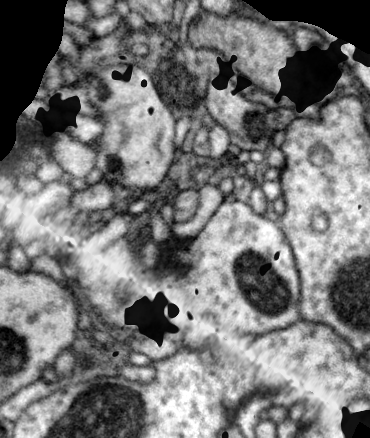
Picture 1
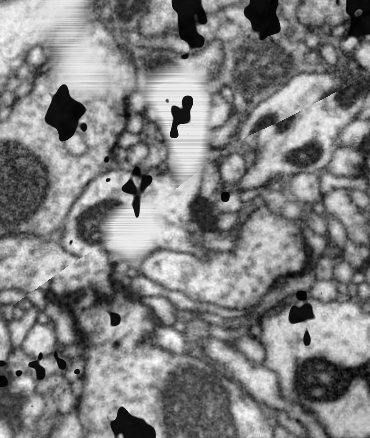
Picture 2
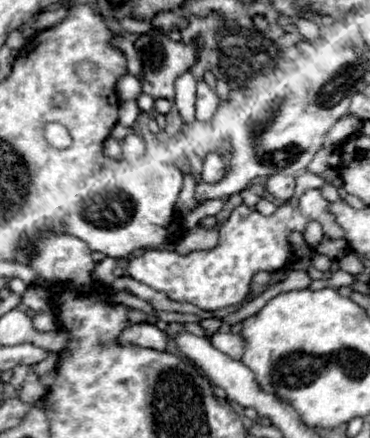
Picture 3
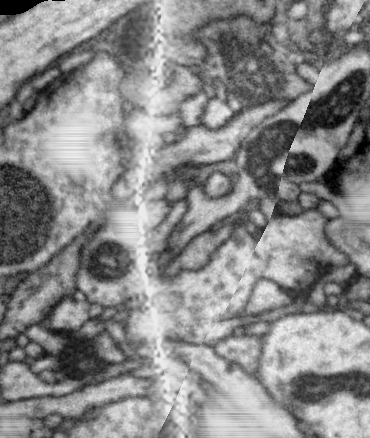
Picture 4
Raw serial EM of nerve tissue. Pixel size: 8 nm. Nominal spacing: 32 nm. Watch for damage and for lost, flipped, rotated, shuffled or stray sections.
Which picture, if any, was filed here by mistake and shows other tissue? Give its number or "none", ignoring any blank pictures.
none

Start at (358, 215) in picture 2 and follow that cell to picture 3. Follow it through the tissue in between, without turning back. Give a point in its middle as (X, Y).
(248, 244)

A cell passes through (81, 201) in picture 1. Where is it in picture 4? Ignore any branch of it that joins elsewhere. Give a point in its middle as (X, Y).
(286, 191)

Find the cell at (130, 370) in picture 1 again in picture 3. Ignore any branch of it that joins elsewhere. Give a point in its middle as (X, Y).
(147, 335)

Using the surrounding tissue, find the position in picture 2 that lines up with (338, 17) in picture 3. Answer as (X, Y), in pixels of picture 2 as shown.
(336, 23)

